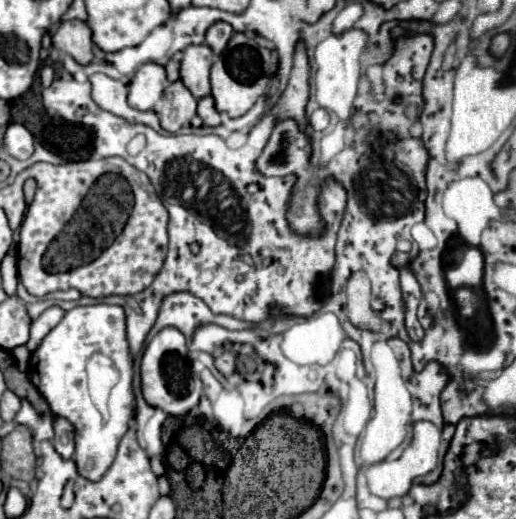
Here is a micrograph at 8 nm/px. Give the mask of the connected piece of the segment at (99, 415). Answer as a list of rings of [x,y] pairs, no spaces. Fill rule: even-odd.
[[[94,304],[76,306],[64,314],[60,324],[48,332],[42,344],[32,352],[28,364],[28,376],[38,392],[46,398],[52,416],[66,418],[74,426],[74,462],[78,474],[90,482],[98,482],[116,458],[118,444],[130,428],[134,414],[134,392],[132,392],[132,358],[126,342],[126,318],[120,306]]]

